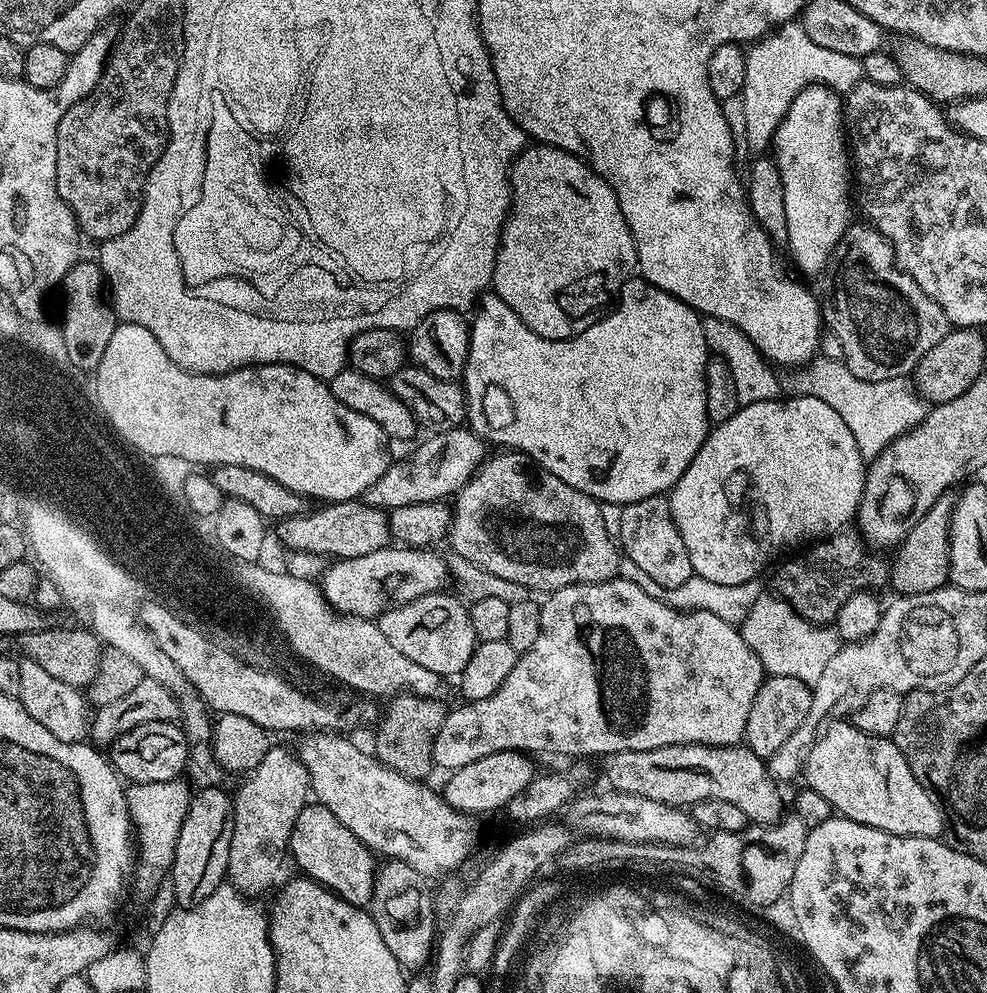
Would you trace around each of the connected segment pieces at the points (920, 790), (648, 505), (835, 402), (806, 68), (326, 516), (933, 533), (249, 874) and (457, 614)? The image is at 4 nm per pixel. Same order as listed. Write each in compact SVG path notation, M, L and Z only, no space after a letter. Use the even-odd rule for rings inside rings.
M832 722L821 731L816 737L814 746L810 750L810 754L804 763L804 771L802 780L805 785L814 790L818 790L818 794L822 794L822 798L826 798L826 802L830 802L833 813L850 818L854 822L862 822L866 826L874 826L878 830L886 830L890 834L898 834L899 836L935 836L941 835L940 831L946 828L946 813L937 797L922 783L918 782L918 778L914 778L914 774L910 770L910 766L906 762L906 758L902 754L902 750L898 750L895 739L886 736L871 736L862 730L858 730L850 722Z
M661 494L642 498L642 502L630 502L619 509L620 512L620 536L618 532L618 544L622 549L623 555L645 576L645 581L653 580L660 590L682 586L693 576L693 566L690 562L690 556L687 554L686 546L682 542L682 534L678 534L678 526L672 517L670 502L668 496Z
M813 359L791 373L791 391L797 396L822 398L826 406L836 410L854 434L858 450L861 451L865 461L875 460L878 454L882 454L882 450L886 450L886 446L890 446L890 442L894 442L924 420L926 401L916 392L911 379L899 376L882 382L870 382L854 378L854 374L850 374L843 359L820 359Z
M800 22L781 24L768 33L763 40L757 40L746 52L746 82L740 93L743 117L746 118L746 148L752 154L769 151L772 135L784 121L786 110L794 102L796 95L811 84L822 84L826 88L847 94L859 80L864 79L861 57L838 54L838 50L826 50L818 46L806 34Z
M360 498L316 506L313 512L305 510L298 516L286 517L275 528L281 542L293 553L308 553L321 558L362 558L362 554L374 554L374 550L382 550L390 544L388 512L365 504Z
M949 490L943 492L914 522L914 530L906 534L904 541L901 541L897 547L896 558L890 564L890 586L897 592L897 595L913 596L914 594L929 593L930 590L945 587L947 585L949 574L949 546L950 546L950 518L956 505L957 493Z
M272 746L259 765L243 777L240 789L232 796L233 832L229 844L227 879L244 896L260 898L260 895L275 882L289 859L288 843L294 830L294 822L304 805L310 800L308 771L295 751Z
M447 591L427 592L424 596L419 596L416 600L411 600L405 604L398 604L388 609L387 612L378 617L378 623L386 639L406 658L424 666L428 670L441 678L459 677L462 670L466 670L466 662L470 662L470 654L474 654L478 643L474 632L474 626L471 625L471 614L466 607L463 599L455 595L447 596Z

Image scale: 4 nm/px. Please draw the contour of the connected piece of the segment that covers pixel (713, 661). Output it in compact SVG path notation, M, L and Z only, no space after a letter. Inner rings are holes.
M617 578L597 584L575 584L560 588L547 597L548 601L540 604L542 610L542 631L530 650L519 653L514 670L506 677L506 682L485 700L473 700L465 703L465 708L449 711L442 722L444 736L448 736L448 748L452 752L468 752L468 760L486 758L486 754L495 752L553 752L556 756L576 756L572 758L603 758L612 752L626 750L658 750L662 746L675 744L705 744L715 748L731 748L739 745L744 738L746 718L750 718L750 706L754 706L754 694L762 686L766 673L758 654L743 641L739 627L728 624L716 614L681 610L664 603L659 595L651 596L643 583L635 584L632 580Z

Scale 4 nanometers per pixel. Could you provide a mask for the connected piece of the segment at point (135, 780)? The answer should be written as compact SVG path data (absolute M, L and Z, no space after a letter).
M171 720L142 722L110 745L110 763L125 781L132 784L170 782L190 764L188 735L179 723Z

